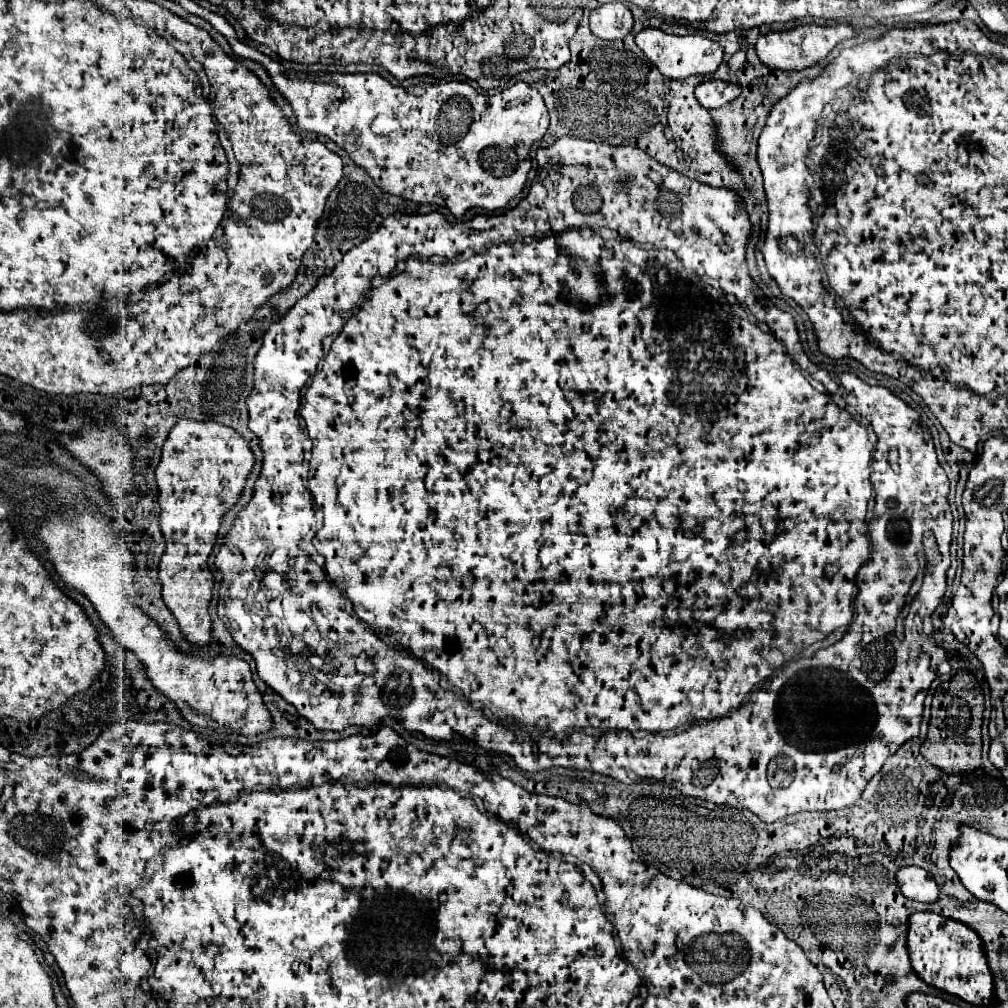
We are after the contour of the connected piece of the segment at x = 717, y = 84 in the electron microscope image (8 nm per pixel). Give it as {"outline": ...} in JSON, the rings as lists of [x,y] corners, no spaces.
{"outline":[[[703,80],[695,86],[695,98],[707,110],[721,108],[739,96],[739,86],[725,80]]]}

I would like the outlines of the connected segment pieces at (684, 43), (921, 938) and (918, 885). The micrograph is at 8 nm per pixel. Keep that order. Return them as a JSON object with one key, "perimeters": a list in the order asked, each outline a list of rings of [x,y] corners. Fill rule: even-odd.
{"perimeters":[[[[643,28],[641,32],[635,34],[635,44],[667,78],[709,76],[719,68],[723,60],[723,48],[717,42],[703,38],[703,36],[671,36],[659,28]]],[[[915,912],[909,916],[907,950],[913,970],[929,986],[959,996],[977,1006],[993,1002],[993,976],[987,966],[983,944],[979,936],[965,924],[935,912]]],[[[903,866],[897,870],[897,886],[901,894],[909,900],[917,902],[935,902],[939,898],[939,886],[935,880],[929,876],[927,870],[919,866]]]]}

